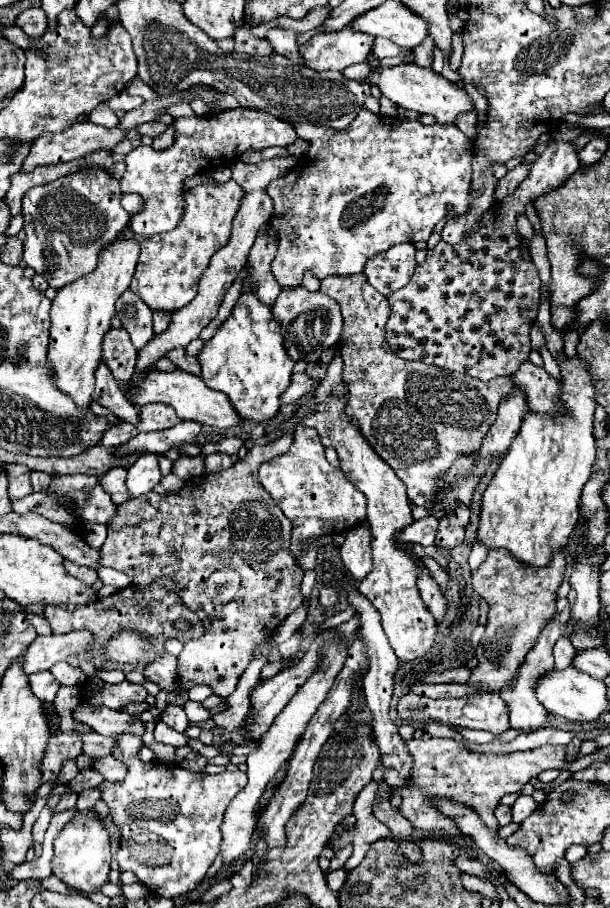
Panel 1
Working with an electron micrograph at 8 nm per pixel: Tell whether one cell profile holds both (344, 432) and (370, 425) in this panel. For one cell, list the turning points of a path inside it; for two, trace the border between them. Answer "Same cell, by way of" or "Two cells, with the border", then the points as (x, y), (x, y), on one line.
Two cells, with the border (346, 396), (345, 416), (348, 416), (349, 422), (352, 422), (357, 427), (357, 430), (364, 436), (370, 447), (390, 465), (396, 474)

